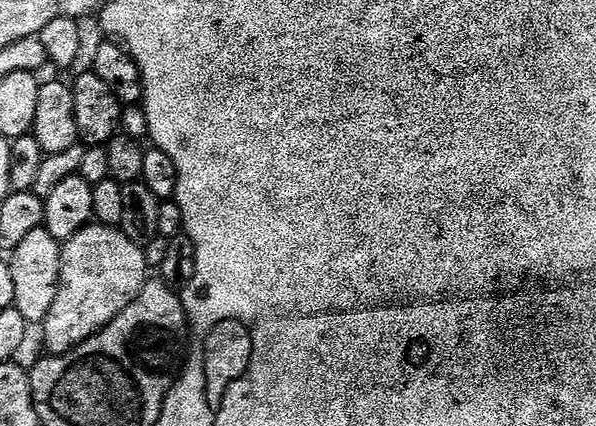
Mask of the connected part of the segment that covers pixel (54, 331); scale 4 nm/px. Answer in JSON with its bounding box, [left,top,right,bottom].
[42,223,150,355]

